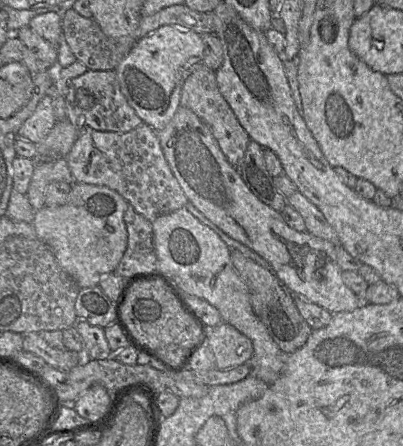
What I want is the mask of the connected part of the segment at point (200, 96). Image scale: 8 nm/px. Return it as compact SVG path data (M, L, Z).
M205 65L195 70L183 84L180 105L192 110L211 129L227 160L240 173L251 138L221 94L216 81L216 72Z

